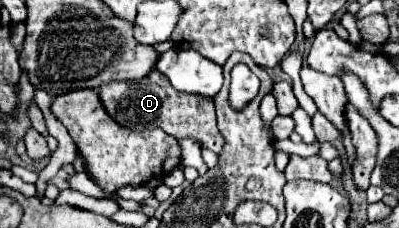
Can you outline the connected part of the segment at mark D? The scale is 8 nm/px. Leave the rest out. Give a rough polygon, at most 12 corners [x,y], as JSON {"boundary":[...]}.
{"boundary":[[153,69],[99,87],[123,127],[159,127],[221,153],[211,97],[177,93]]}

